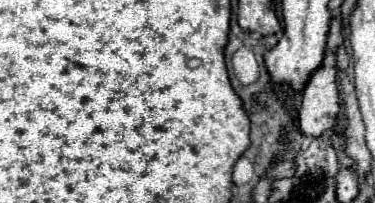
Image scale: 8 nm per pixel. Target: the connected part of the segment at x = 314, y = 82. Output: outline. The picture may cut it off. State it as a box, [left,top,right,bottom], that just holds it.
[298,17,344,137]

